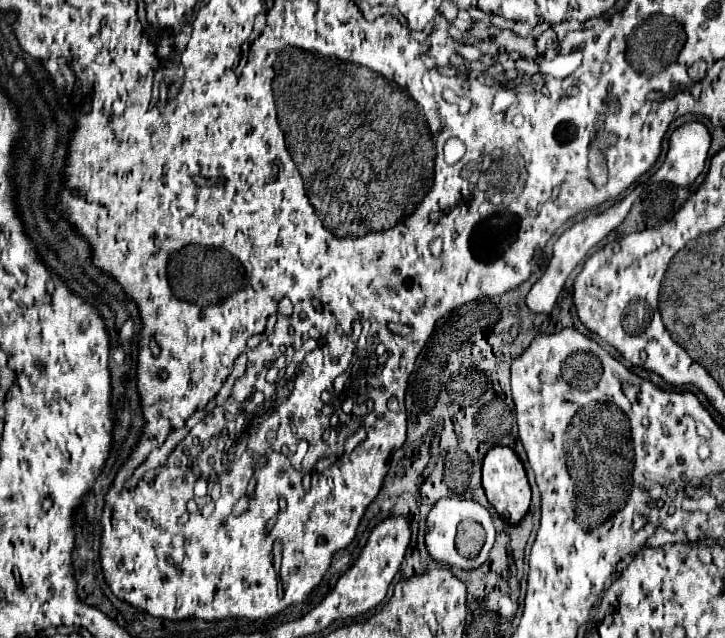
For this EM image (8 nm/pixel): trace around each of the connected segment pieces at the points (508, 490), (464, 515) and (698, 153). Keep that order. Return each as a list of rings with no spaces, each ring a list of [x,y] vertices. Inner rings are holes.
[[[497,446],[487,452],[483,462],[483,488],[489,498],[489,504],[495,506],[495,510],[505,522],[517,524],[527,514],[529,500],[531,500],[531,486],[529,486],[523,462],[513,448]]]
[[[451,496],[451,498],[441,498],[429,512],[427,516],[427,534],[425,534],[425,544],[427,544],[427,550],[429,550],[429,556],[439,560],[441,564],[447,564],[447,566],[459,566],[459,568],[465,568],[465,570],[475,570],[479,566],[483,566],[489,558],[489,550],[493,548],[493,542],[495,542],[495,526],[493,526],[493,516],[489,512],[489,508],[485,508],[483,504],[479,504],[477,500],[465,500],[465,498],[457,498],[457,496]],[[463,520],[477,520],[485,532],[487,532],[487,540],[483,544],[483,550],[475,556],[475,558],[465,558],[457,552],[455,548],[455,532],[457,532],[457,526],[459,522]]]
[[[687,120],[669,136],[669,152],[663,166],[651,176],[657,182],[669,180],[677,186],[689,186],[703,172],[707,150],[709,150],[709,130],[705,124]]]

